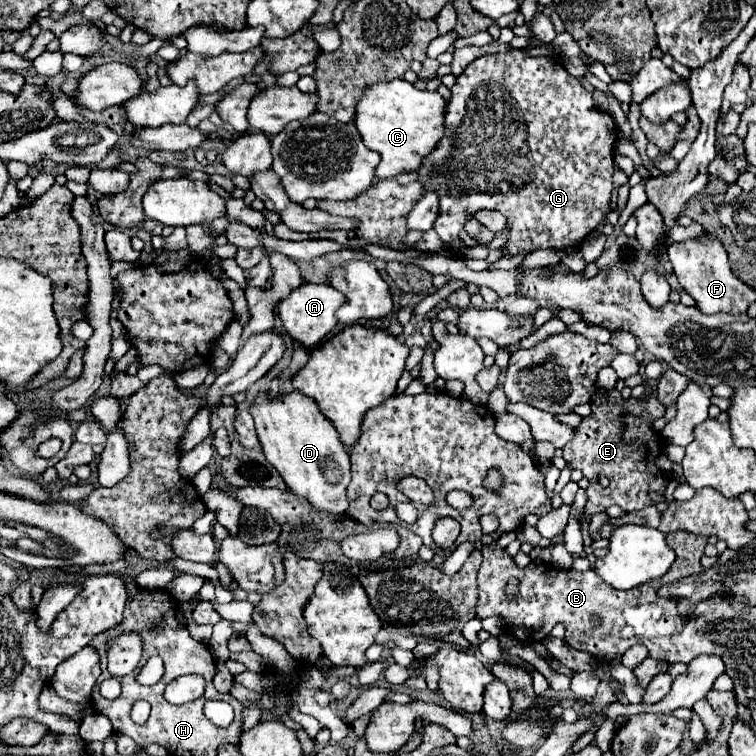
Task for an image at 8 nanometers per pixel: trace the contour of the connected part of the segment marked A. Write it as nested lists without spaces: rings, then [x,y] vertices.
[[[302,283],[296,291],[292,291],[280,305],[278,305],[278,317],[282,319],[284,331],[300,341],[300,345],[312,349],[318,347],[326,335],[336,327],[336,311],[346,303],[346,297],[334,289],[332,285],[318,285],[318,283]]]

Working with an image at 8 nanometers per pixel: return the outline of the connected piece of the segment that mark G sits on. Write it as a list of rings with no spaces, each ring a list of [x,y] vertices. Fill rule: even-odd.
[[[522,49],[484,55],[462,71],[450,91],[446,135],[424,159],[418,175],[426,191],[440,193],[440,217],[434,223],[434,231],[448,241],[454,251],[464,247],[458,239],[458,231],[478,209],[494,209],[508,219],[510,241],[504,247],[508,257],[534,249],[568,249],[598,229],[608,211],[614,187],[612,151],[618,141],[618,127],[606,111],[594,105],[592,93],[586,91],[560,61],[532,57]],[[448,129],[454,147],[448,147]],[[458,137],[464,147],[456,147]]]

